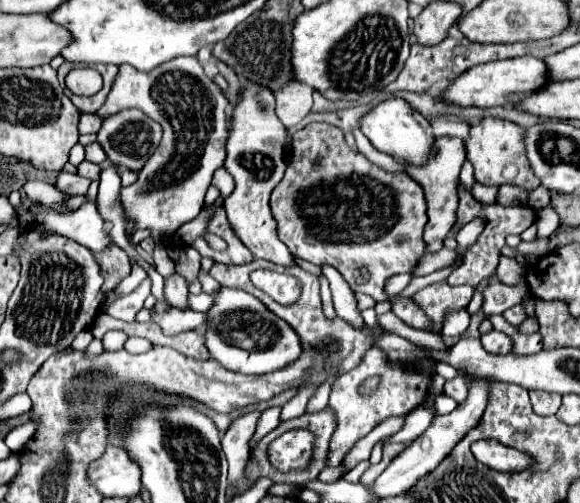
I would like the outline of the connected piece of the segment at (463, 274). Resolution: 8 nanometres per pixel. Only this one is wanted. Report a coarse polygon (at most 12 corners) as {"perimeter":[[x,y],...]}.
{"perimeter":[[461,182],[454,226],[485,222],[451,284],[493,276],[506,237],[536,221],[532,208],[477,202]]}

